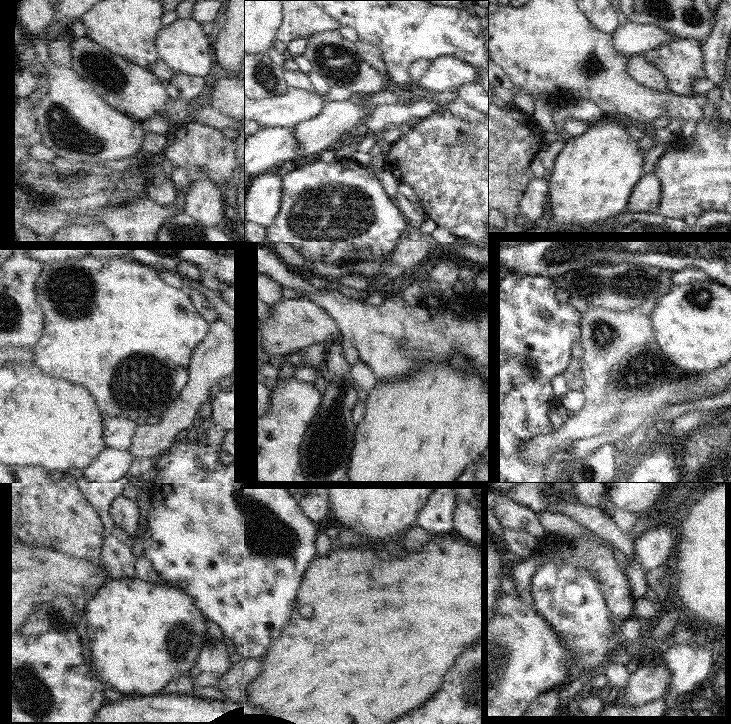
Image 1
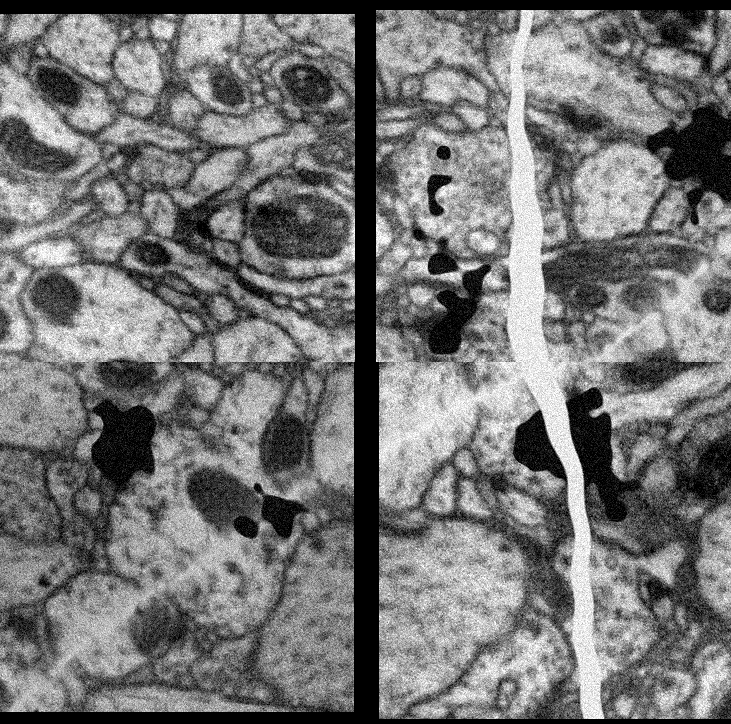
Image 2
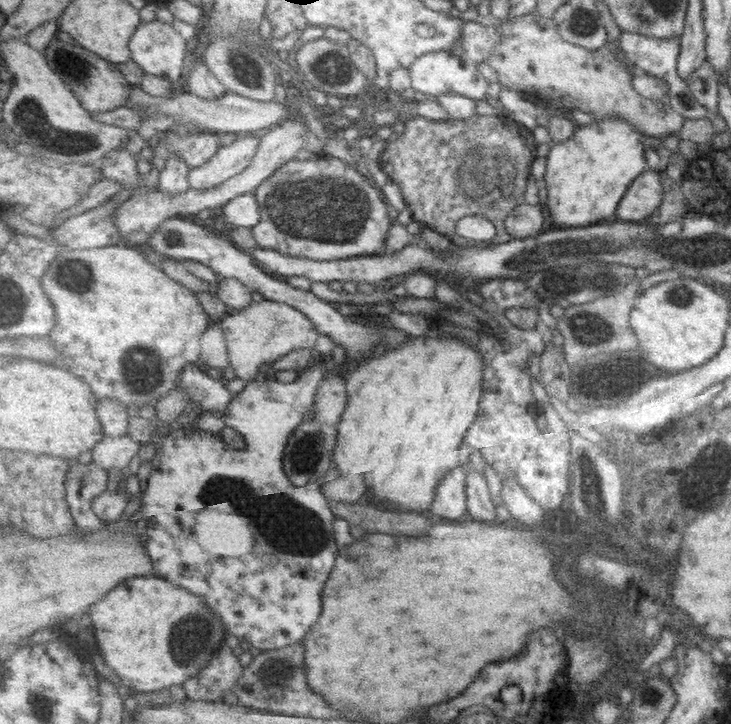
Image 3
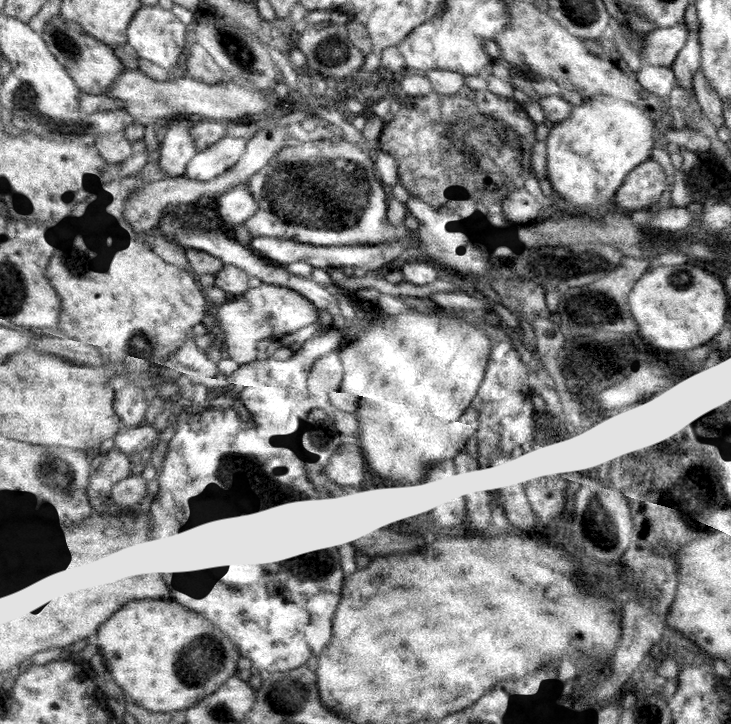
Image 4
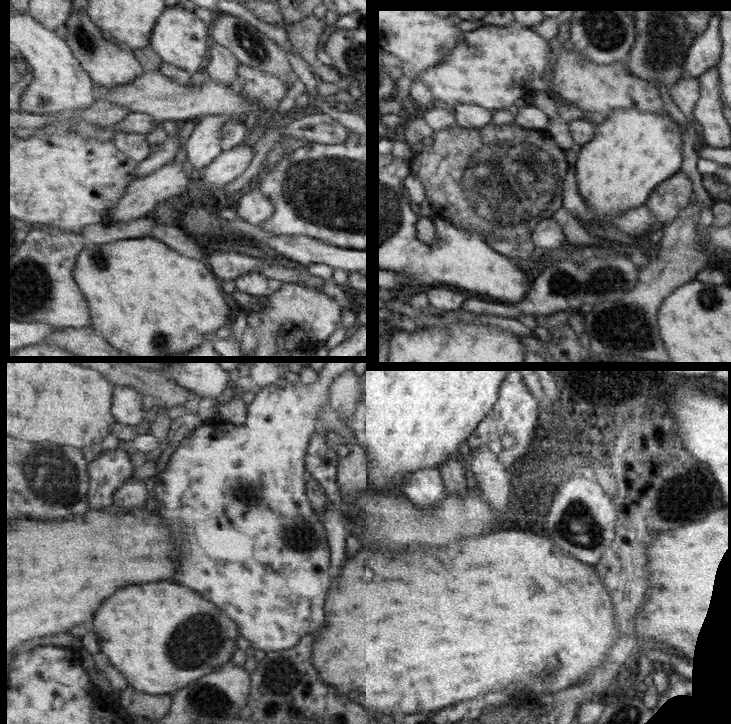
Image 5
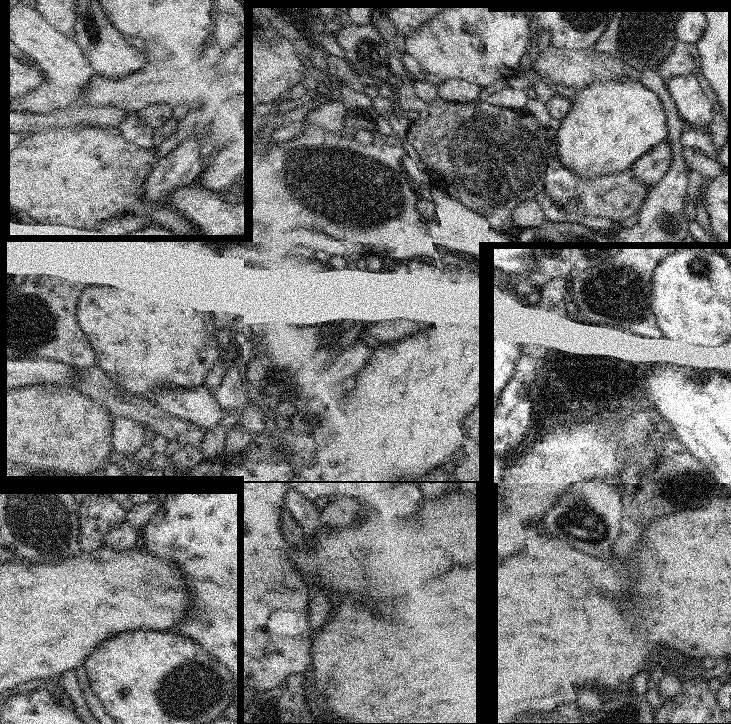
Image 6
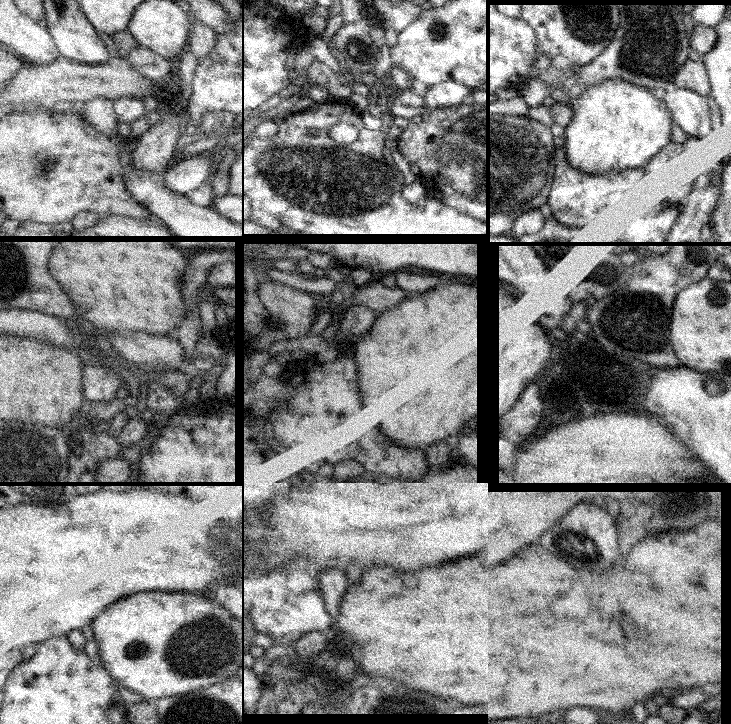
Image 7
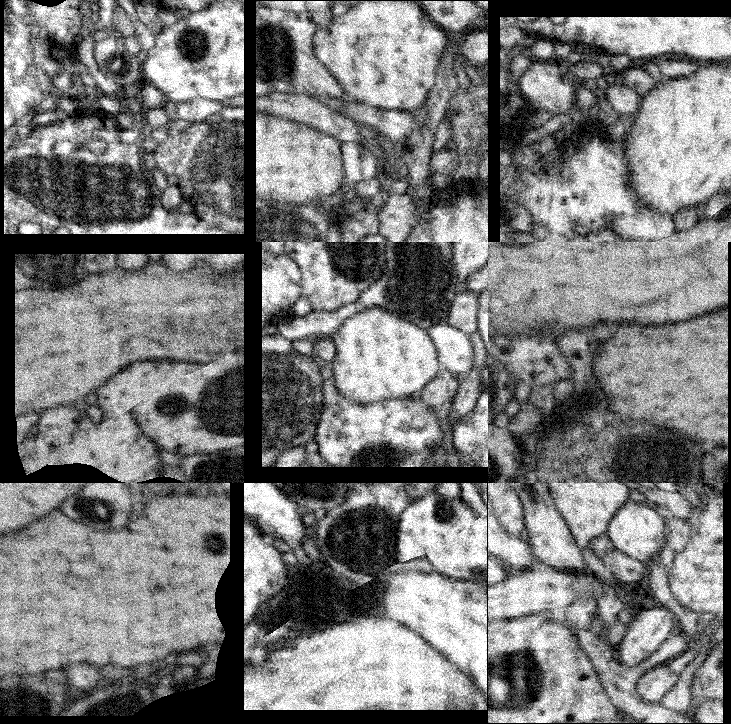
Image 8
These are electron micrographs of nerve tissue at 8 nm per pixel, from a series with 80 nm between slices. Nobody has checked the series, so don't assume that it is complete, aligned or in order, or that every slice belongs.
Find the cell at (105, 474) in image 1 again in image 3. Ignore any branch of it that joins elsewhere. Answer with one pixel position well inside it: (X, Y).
(111, 453)

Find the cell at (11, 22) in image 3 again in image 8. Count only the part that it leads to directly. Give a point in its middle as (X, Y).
(508, 504)

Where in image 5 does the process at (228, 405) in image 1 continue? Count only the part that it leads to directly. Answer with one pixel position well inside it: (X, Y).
(204, 376)

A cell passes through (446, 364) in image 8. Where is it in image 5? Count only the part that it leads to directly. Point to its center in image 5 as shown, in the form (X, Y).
(711, 121)

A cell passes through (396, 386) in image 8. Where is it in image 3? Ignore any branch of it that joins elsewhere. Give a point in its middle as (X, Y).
(588, 177)

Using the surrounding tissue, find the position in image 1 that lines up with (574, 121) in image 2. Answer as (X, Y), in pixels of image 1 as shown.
(561, 98)

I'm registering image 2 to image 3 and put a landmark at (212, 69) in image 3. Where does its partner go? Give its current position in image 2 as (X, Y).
(190, 85)

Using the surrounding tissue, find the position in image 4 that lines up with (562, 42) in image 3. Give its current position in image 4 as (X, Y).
(559, 25)

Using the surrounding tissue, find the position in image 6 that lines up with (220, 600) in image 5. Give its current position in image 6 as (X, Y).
(208, 650)

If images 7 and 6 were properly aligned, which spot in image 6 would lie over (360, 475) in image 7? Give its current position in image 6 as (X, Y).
(357, 510)

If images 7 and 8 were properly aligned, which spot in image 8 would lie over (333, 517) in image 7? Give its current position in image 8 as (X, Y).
(580, 270)

